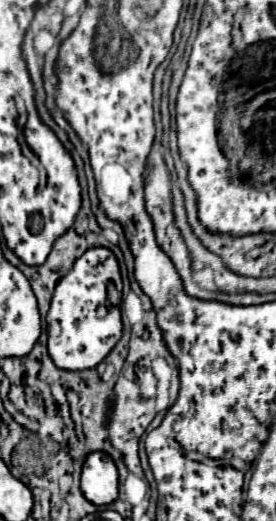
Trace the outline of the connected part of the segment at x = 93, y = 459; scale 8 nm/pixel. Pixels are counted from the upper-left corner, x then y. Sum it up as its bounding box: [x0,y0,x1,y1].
[82,453,118,505]

